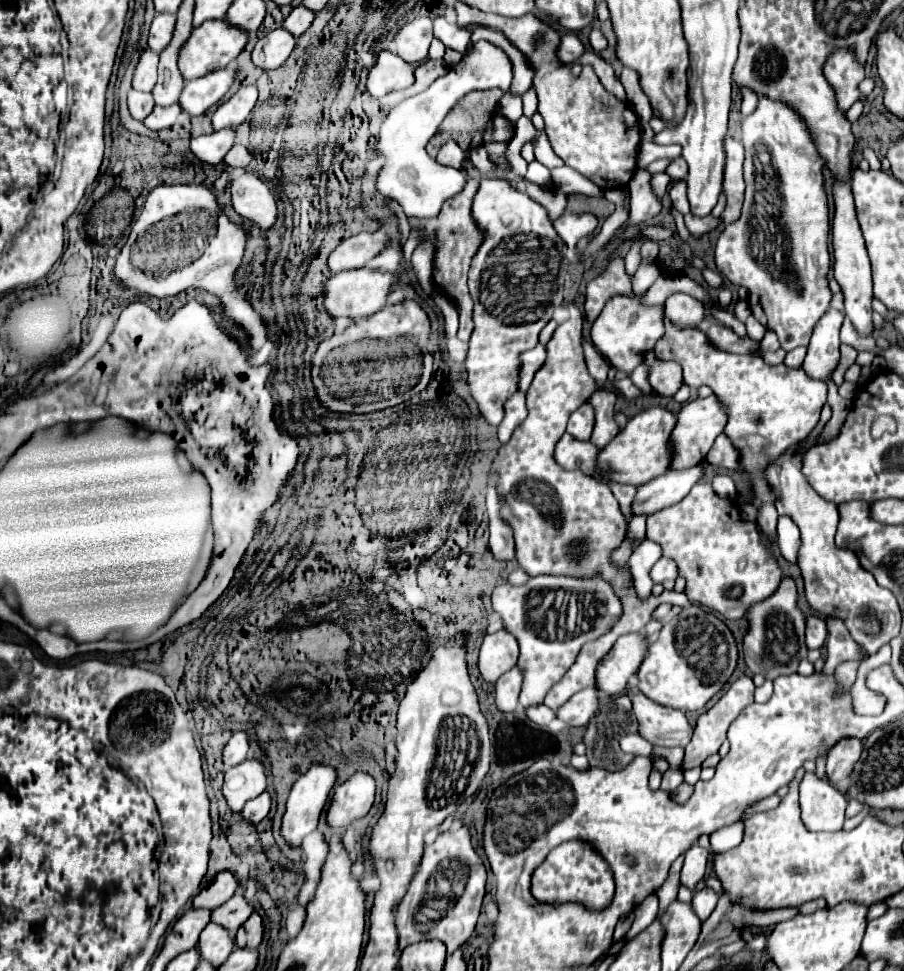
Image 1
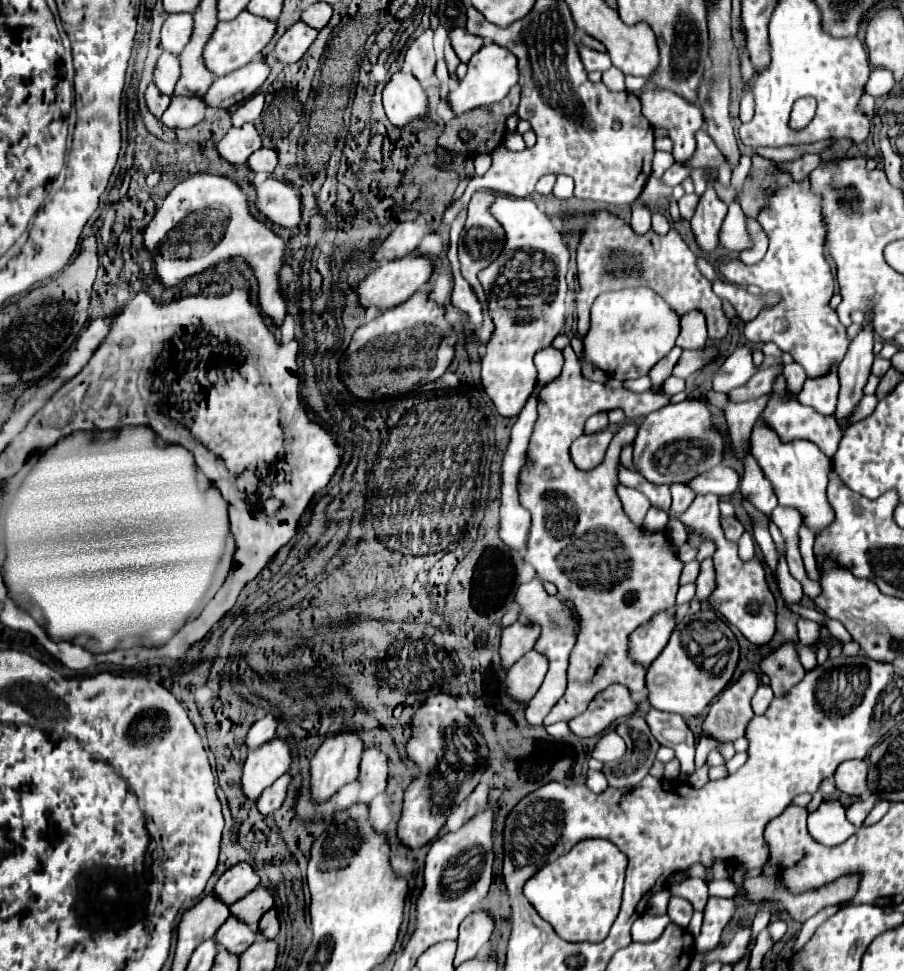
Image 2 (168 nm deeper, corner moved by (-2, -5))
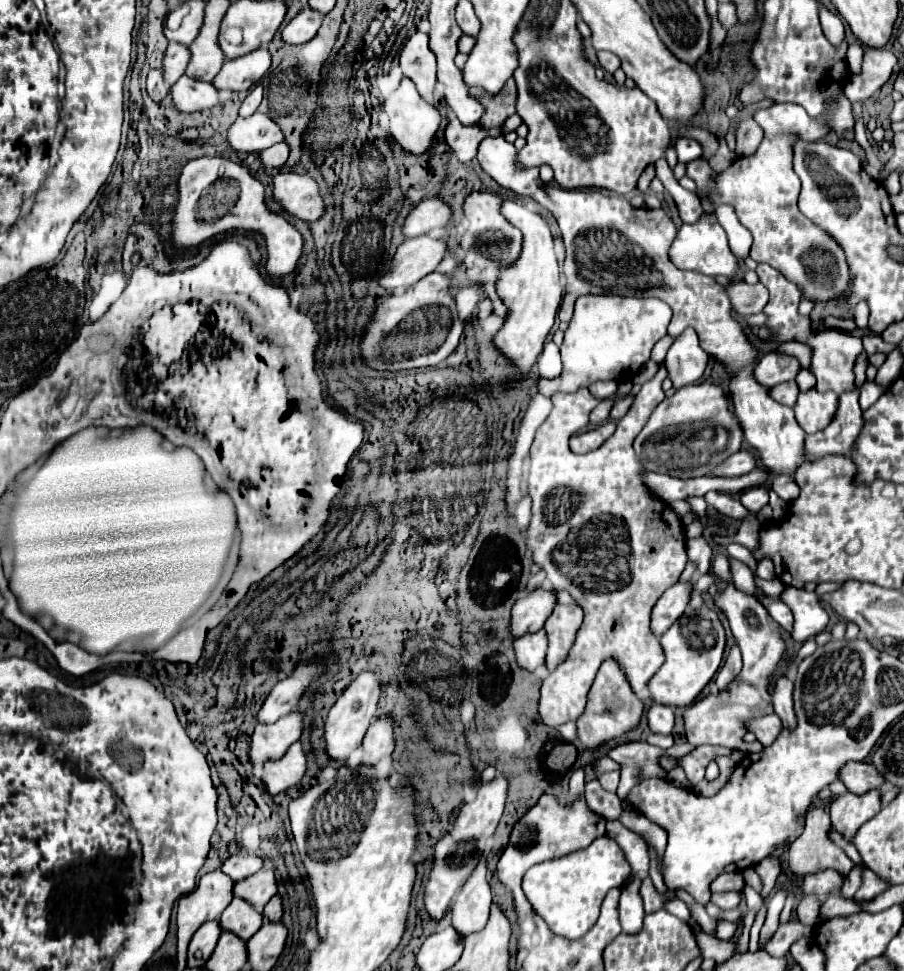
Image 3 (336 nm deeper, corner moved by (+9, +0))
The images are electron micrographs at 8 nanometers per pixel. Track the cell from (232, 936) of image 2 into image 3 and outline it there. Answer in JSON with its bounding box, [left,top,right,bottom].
[219,896,263,940]

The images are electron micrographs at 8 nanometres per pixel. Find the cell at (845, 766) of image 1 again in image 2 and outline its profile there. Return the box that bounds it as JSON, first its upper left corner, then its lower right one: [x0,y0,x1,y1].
[834,761,866,795]

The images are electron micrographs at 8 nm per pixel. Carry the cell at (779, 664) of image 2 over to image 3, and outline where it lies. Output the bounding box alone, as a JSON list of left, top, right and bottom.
[773,678,795,728]

